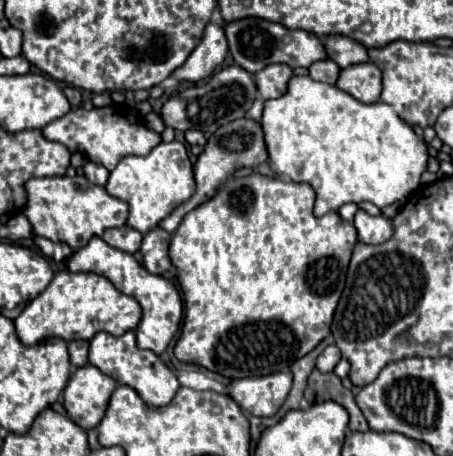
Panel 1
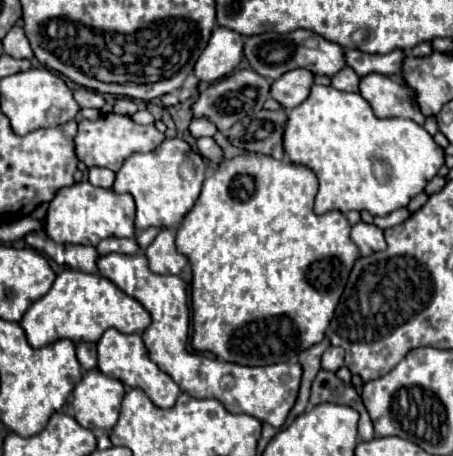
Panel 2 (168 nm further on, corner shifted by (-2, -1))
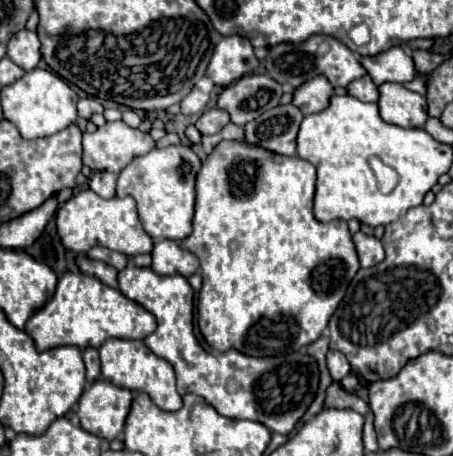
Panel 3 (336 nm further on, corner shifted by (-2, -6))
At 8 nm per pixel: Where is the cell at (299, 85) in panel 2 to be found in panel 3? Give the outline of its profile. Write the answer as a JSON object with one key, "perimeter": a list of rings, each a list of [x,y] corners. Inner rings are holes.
{"perimeter":[[[318,75],[296,89],[294,105],[300,107],[304,115],[318,113],[328,107],[332,95],[334,95],[332,83],[328,83],[328,79],[324,79],[324,75]]]}

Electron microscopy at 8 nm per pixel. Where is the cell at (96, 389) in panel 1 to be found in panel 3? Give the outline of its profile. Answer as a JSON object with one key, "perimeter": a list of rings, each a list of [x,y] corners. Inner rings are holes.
{"perimeter":[[[106,379],[94,381],[78,401],[82,429],[100,439],[116,439],[124,431],[132,397],[130,389],[116,387]]]}

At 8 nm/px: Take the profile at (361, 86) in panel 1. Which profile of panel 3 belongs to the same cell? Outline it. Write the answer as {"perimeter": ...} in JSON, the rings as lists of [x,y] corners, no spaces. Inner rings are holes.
{"perimeter":[[[384,83],[380,89],[380,115],[386,123],[394,123],[398,127],[416,127],[422,129],[428,119],[426,97],[414,93],[398,83]]]}

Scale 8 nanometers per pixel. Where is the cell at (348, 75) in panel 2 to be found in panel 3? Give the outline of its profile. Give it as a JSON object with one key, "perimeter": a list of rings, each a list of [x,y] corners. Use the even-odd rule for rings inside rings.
{"perimeter":[[[366,75],[362,79],[356,79],[348,85],[348,93],[360,101],[372,101],[376,103],[380,99],[380,93],[378,93],[378,85],[372,83],[372,79]]]}

